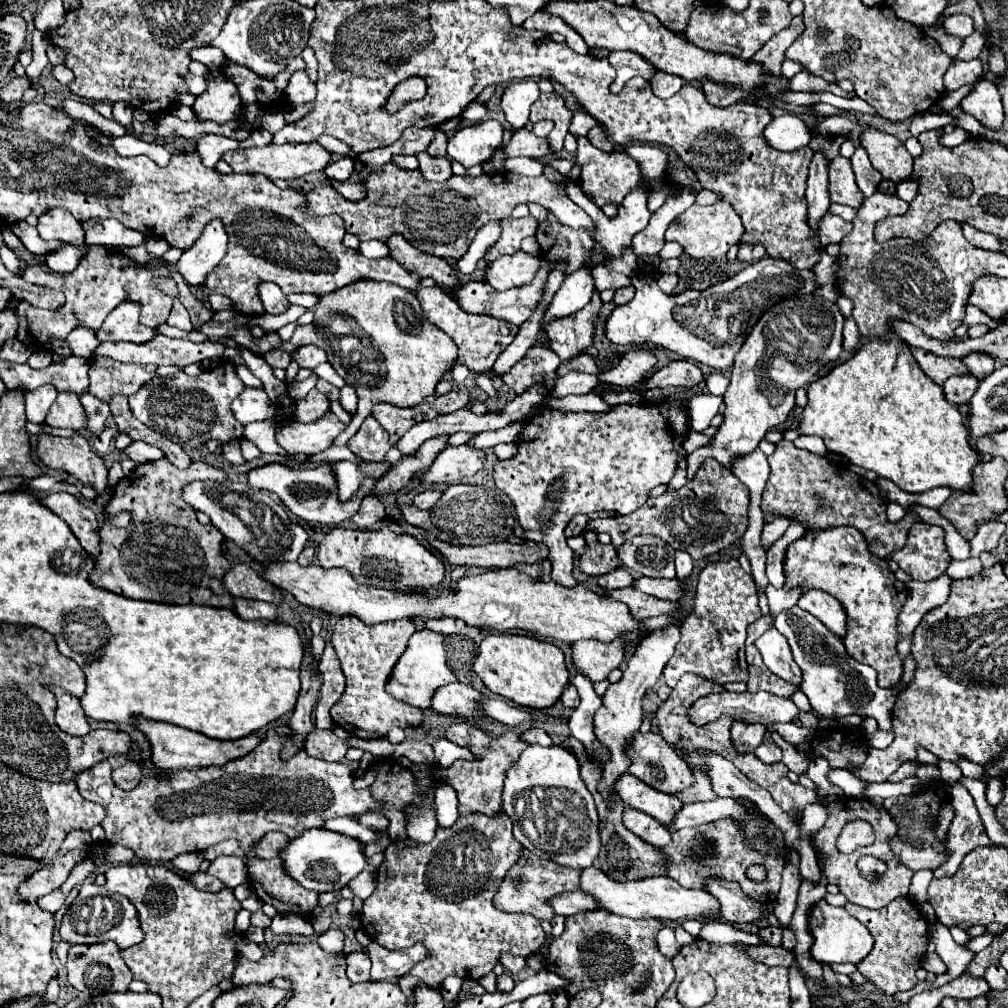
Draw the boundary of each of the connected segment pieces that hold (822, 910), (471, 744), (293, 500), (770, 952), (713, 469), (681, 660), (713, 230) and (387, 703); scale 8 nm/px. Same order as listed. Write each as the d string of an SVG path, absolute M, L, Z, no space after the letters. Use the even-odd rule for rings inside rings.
M825 899L815 903L815 907L811 907L807 927L809 927L811 937L813 937L811 957L817 963L823 963L823 965L859 963L873 949L873 937L867 931L867 927L863 927L863 923L859 923L855 917L851 917L843 907L833 907Z
M453 723L445 737L453 743L457 743L459 747L469 749L473 755L481 757L481 761L455 761L449 769L439 769L433 767L433 783L429 787L429 799L433 801L433 791L437 787L437 783L449 783L459 797L459 813L461 815L469 815L469 813L485 813L485 815L493 815L497 811L501 811L501 789L503 789L503 779L505 779L505 771L507 767L511 767L515 763L515 759L519 757L519 753L527 747L527 743L523 743L519 739L517 733L503 733L495 739L487 737L483 731L479 731L475 725L469 723Z
M267 463L263 467L249 471L249 485L253 489L265 489L265 491L275 493L289 507L289 511L293 515L297 515L299 519L303 519L307 523L325 525L325 527L333 527L333 525L341 525L345 521L349 521L361 505L359 497L355 497L347 503L341 503L337 499L337 483L335 483L335 477L333 477L333 471L329 465L321 465L317 469L293 471L281 463Z
M737 943L741 947L747 949L747 955L755 961L761 961L769 967L773 965L781 965L781 967L791 967L795 965L795 957L783 949L783 947L771 947L771 945L761 945L761 947L751 947L751 945L743 945L743 943Z
M705 459L693 481L685 483L679 491L667 491L659 497L649 497L647 503L631 515L591 519L587 523L587 531L609 533L613 547L621 547L635 535L657 535L673 549L683 549L693 559L705 559L743 539L747 529L747 507L747 487L739 483L739 479L729 469L721 467L715 459ZM697 539L699 543L695 543Z
M719 561L719 563L709 563L701 573L697 581L697 597L695 597L695 611L683 621L681 625L681 639L675 647L673 659L667 661L663 669L663 679L669 687L675 687L681 675L685 673L695 673L703 675L705 679L713 679L713 683L725 685L729 681L747 681L747 661L745 661L745 631L747 627L761 617L759 605L757 605L757 591L755 591L755 581L751 575L747 575L739 561Z
M719 201L709 207L701 207L701 205L689 207L665 231L667 241L677 241L683 247L683 251L695 259L727 255L729 247L737 245L741 235L743 235L743 223L741 223L739 215L735 213L735 209L727 201Z
M343 617L341 621L335 623L331 643L341 661L341 669L347 677L347 687L341 701L335 703L335 707L331 707L331 717L349 735L361 739L379 739L391 727L407 729L407 727L419 727L423 723L421 709L411 707L385 691L391 671L397 659L403 655L403 649L407 647L407 641L415 631L417 631L415 619L391 621L383 625L371 625L371 627L367 627L365 623L361 625L353 617Z

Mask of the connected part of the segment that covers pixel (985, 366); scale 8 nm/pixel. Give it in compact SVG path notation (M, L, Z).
M971 353L963 357L963 363L977 375L977 379L983 379L987 375L993 373L995 369L995 359L991 359L989 355L981 355L981 353Z

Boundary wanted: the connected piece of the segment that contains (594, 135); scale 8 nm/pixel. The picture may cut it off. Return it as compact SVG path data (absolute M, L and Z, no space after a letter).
M595 125L589 133L587 133L587 139L597 147L597 149L601 149L601 151L611 151L613 149L613 145L609 143L609 139L607 139L607 135L605 135L605 131L603 131L603 127L601 125Z

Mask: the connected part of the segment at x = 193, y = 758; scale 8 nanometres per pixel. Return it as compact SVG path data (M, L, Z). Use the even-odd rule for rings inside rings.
M135 719L135 729L139 729L151 745L151 761L155 769L161 771L181 771L181 769L197 769L197 767L209 767L209 765L225 765L227 761L239 759L253 751L259 745L259 739L255 735L237 739L237 741L217 741L209 739L205 735L199 735L197 731L175 727L173 723L159 723L151 719Z

